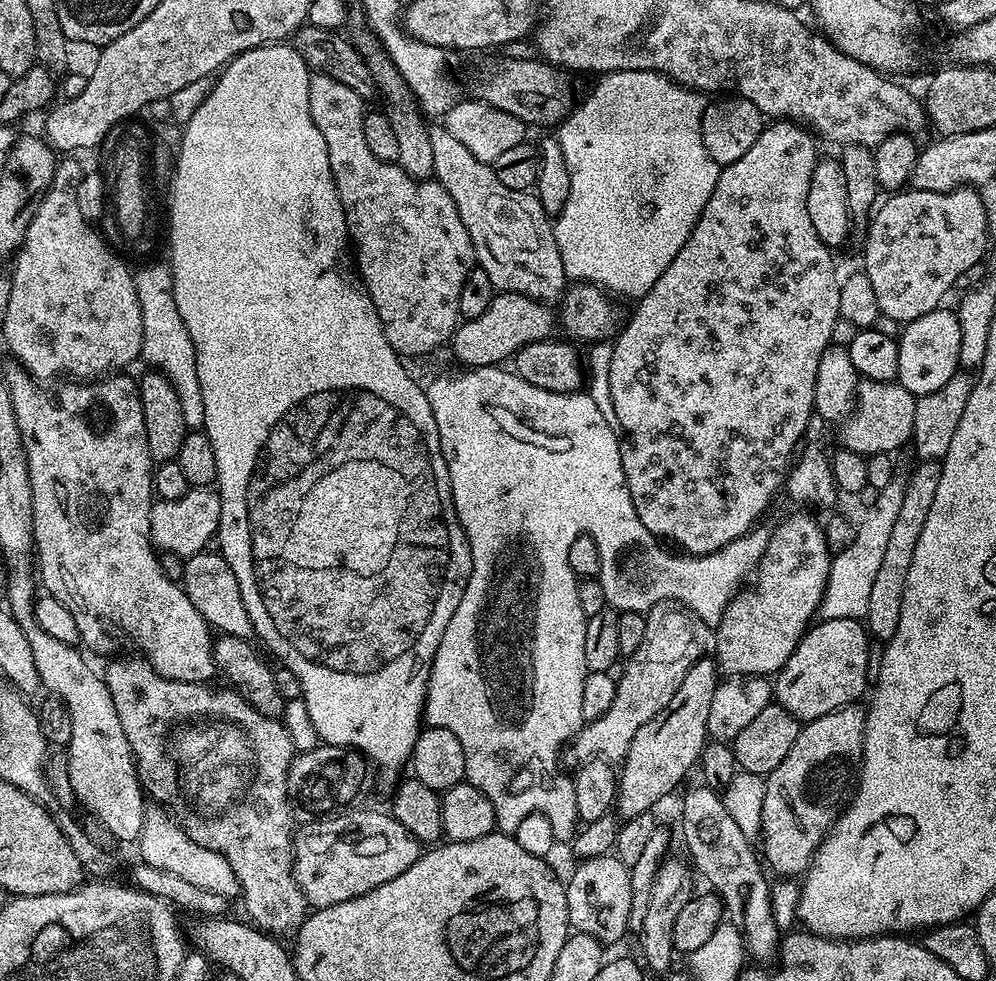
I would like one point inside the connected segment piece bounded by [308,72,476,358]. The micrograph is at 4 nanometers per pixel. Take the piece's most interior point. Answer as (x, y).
(412, 252)

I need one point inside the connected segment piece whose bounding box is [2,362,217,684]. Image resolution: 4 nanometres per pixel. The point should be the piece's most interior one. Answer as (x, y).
(90, 470)

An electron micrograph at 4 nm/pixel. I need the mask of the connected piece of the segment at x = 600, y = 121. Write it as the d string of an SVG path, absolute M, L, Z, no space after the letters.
M622 70L621 72L605 72L600 80L592 88L592 93L584 101L577 103L569 112L565 120L558 125L558 139L562 146L562 158L568 167L570 176L570 192L562 210L554 218L552 229L554 238L560 247L560 257L564 267L564 275L569 281L594 284L604 289L613 297L632 296L639 298L644 296L662 278L666 266L678 258L678 250L686 246L686 238L694 230L706 202L710 202L710 194L714 194L714 186L718 186L721 165L710 158L710 150L702 142L702 114L706 103L703 92L697 92L694 88L685 88L683 84L677 84L675 80L664 76L661 72L650 70Z

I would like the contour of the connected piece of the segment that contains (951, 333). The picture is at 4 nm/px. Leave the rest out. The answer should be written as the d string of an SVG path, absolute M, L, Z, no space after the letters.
M948 306L935 308L933 312L922 314L922 318L907 321L898 336L896 380L911 396L915 397L941 389L961 367L961 344L960 317L953 309L951 312Z

